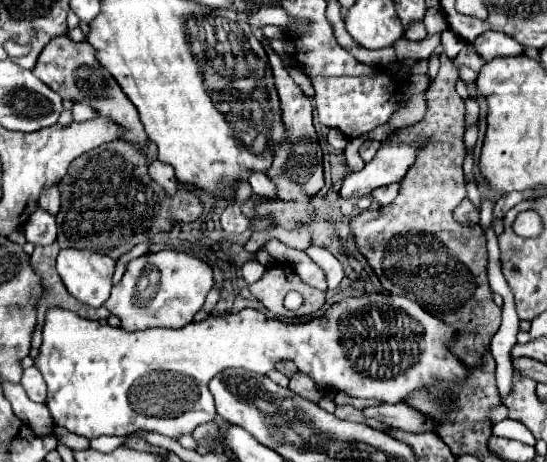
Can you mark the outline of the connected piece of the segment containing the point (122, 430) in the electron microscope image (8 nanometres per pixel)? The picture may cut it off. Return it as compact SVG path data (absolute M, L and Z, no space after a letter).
M373 293L373 295L363 295L357 299L343 299L335 305L331 305L325 315L321 319L311 319L311 321L297 321L297 323L283 323L277 319L265 319L263 313L255 311L255 309L243 309L239 313L225 313L225 315L209 315L203 321L193 321L181 329L145 329L145 331L137 331L137 333L127 333L121 327L111 327L111 325L101 325L97 321L89 321L89 319L81 319L75 313L67 311L67 309L59 309L53 307L47 313L47 321L45 321L45 329L43 329L43 345L41 345L41 353L35 359L35 367L41 371L45 383L47 383L47 407L51 411L51 417L55 421L55 425L65 427L71 433L77 433L81 437L93 439L99 435L117 435L117 437L125 437L131 435L137 429L145 429L145 431L153 431L153 433L161 433L167 435L171 439L177 439L181 435L193 433L193 429L197 425L201 425L213 421L216 417L216 408L214 398L209 391L209 381L221 373L223 369L229 367L243 367L247 371L259 373L259 371L271 371L275 367L277 361L281 359L291 359L299 371L311 375L319 387L323 389L335 389L335 391L343 391L351 397L361 397L361 399L375 399L375 401L383 401L383 403L399 403L405 395L413 393L415 389L421 387L431 387L437 381L463 381L467 371L463 367L463 363L447 349L445 341L453 339L453 329L447 327L443 321L435 319L433 315L429 315L425 309L421 309L415 301L401 297L401 295L383 295L383 293Z

